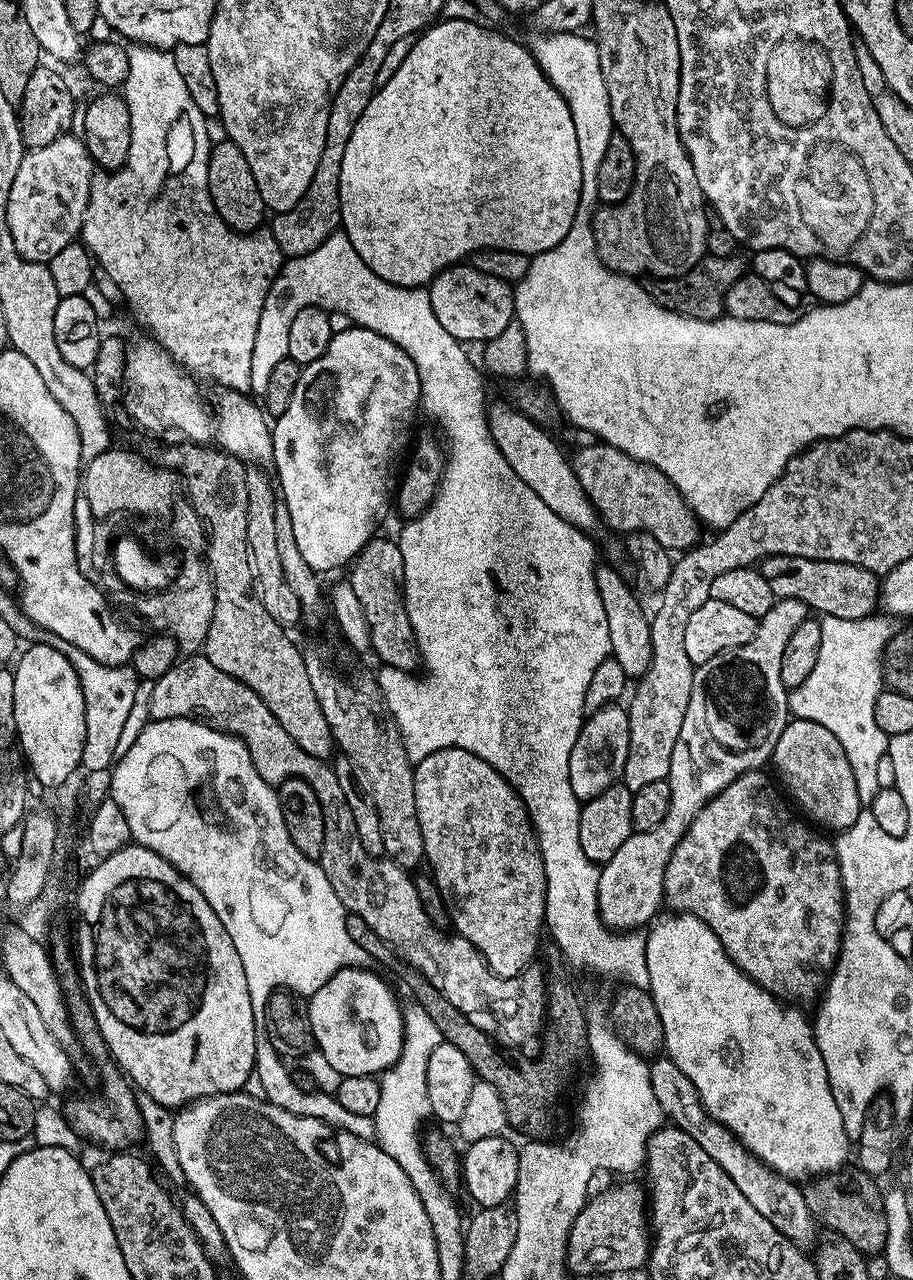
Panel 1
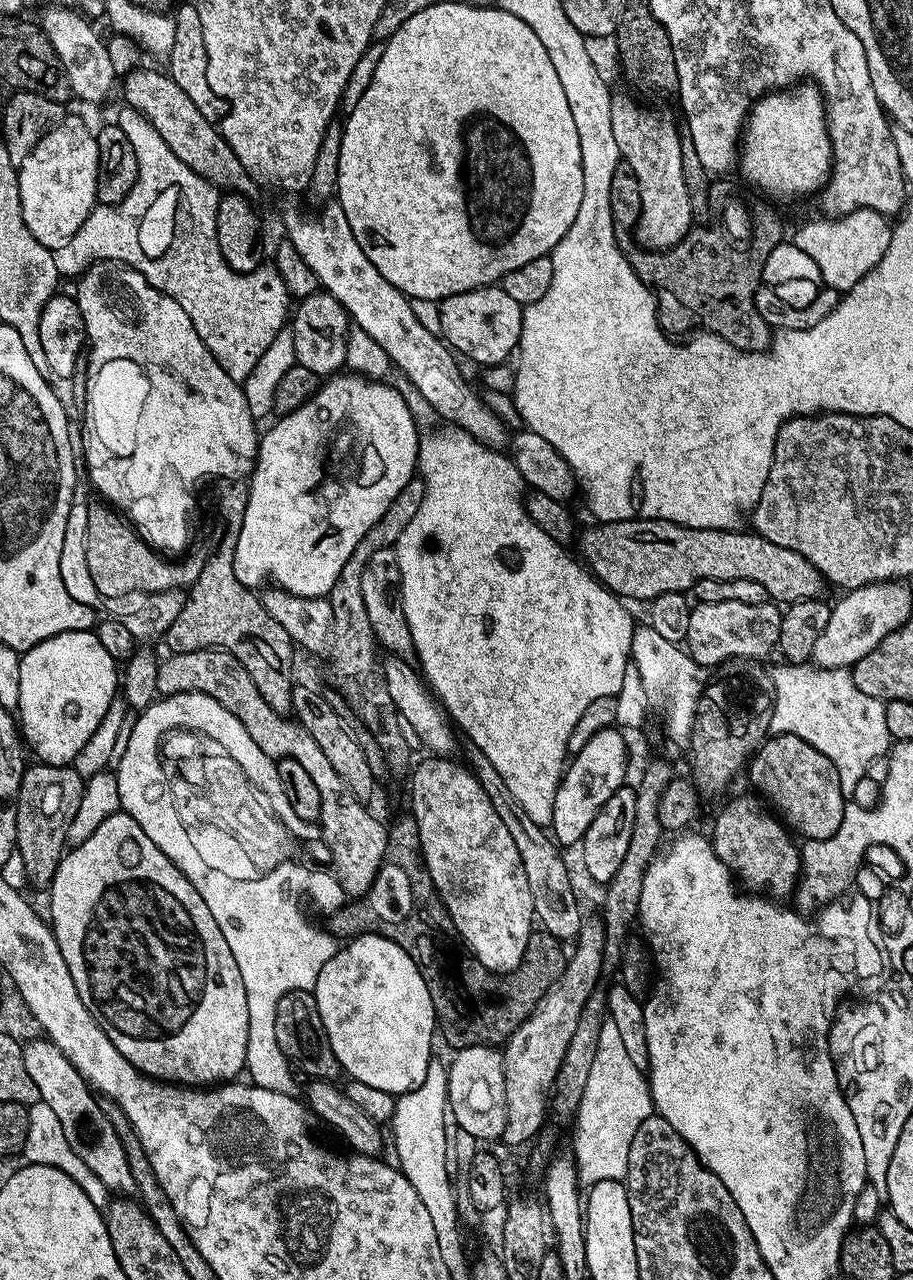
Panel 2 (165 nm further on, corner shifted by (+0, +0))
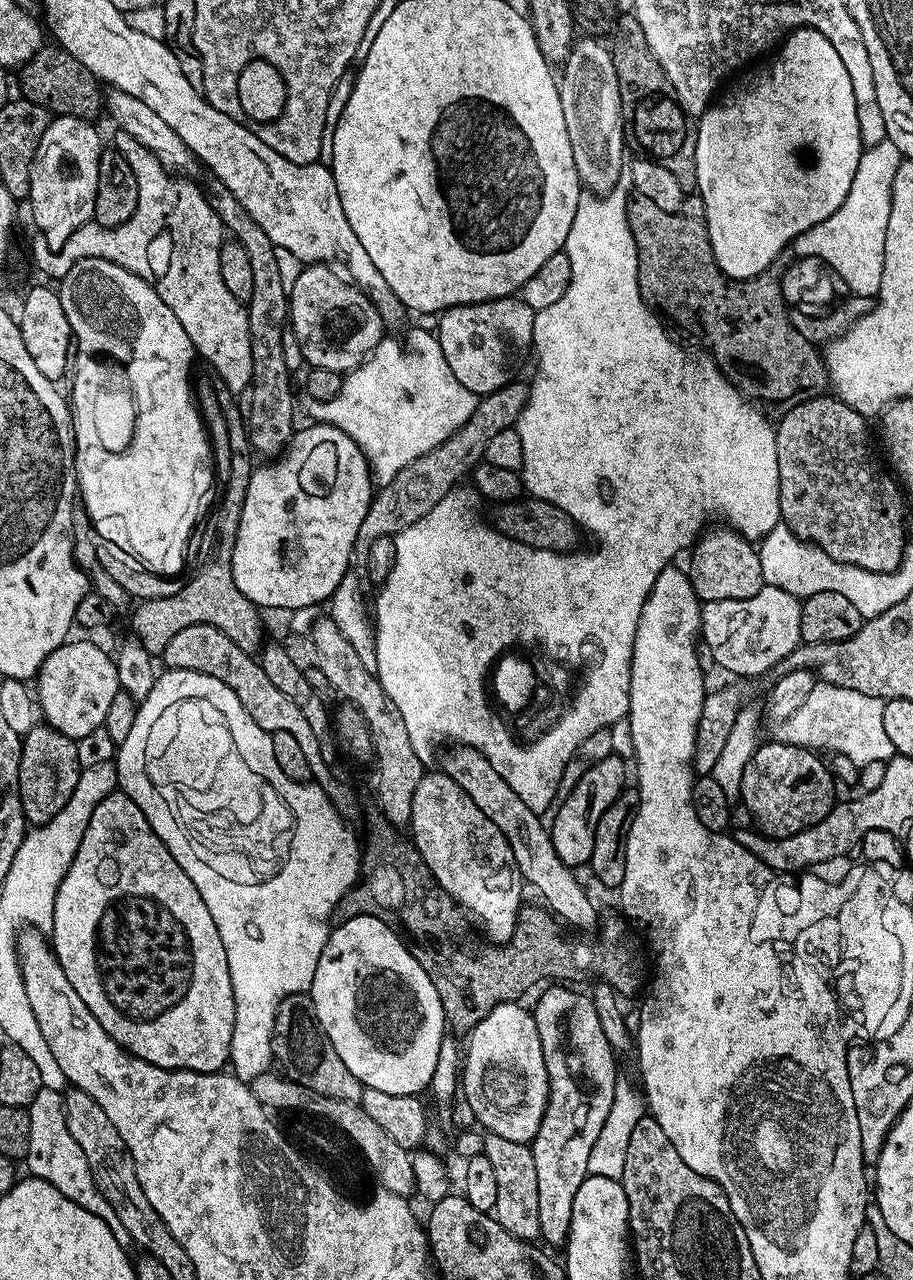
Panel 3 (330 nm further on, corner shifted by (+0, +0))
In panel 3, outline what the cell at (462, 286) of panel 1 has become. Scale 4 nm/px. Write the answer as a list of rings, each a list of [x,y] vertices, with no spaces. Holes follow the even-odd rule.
[[[515,295],[481,304],[459,304],[439,313],[438,339],[455,378],[480,398],[506,387],[516,363],[532,348],[535,317],[536,312]]]

